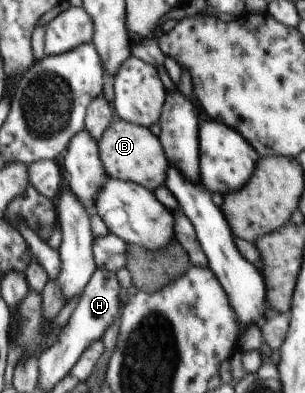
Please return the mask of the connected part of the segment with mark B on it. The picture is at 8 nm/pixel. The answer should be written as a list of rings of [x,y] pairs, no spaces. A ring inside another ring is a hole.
[[[116,116],[97,144],[100,159],[108,177],[123,182],[132,182],[147,187],[153,192],[165,186],[169,161],[159,137],[150,128],[128,123]]]

